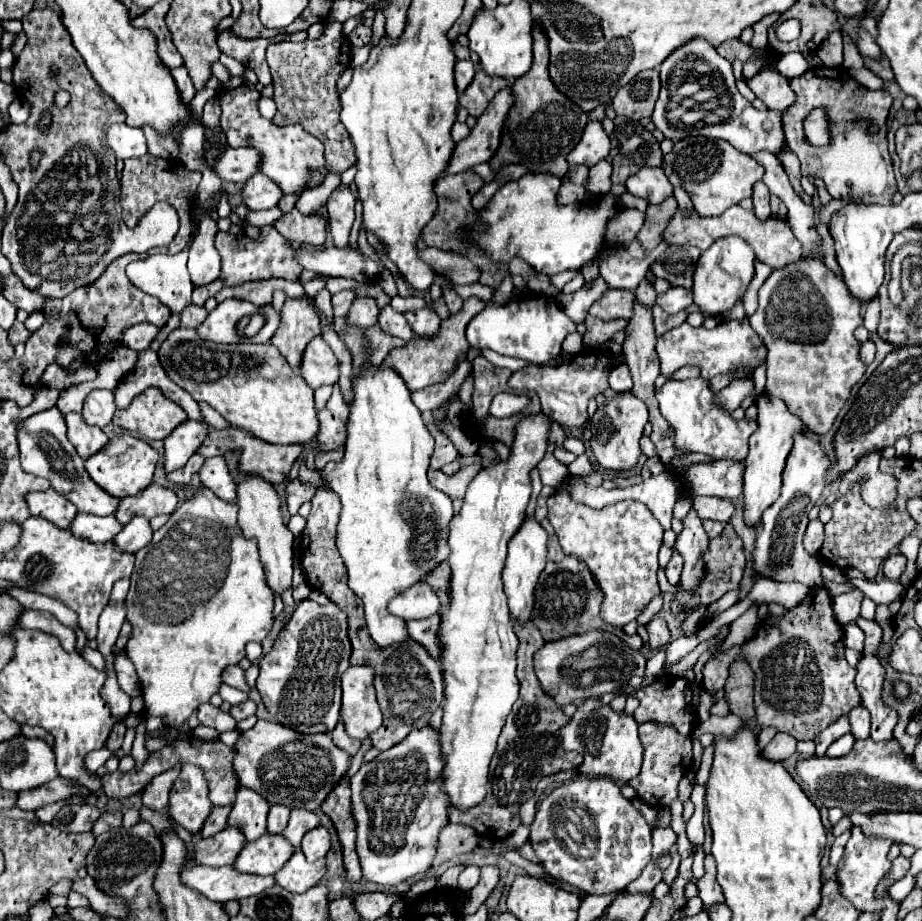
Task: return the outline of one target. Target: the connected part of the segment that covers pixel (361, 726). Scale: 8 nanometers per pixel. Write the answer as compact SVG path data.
M351 666L345 670L345 674L341 676L341 688L343 688L343 698L341 698L341 720L347 728L347 734L351 738L357 738L363 742L361 750L351 758L351 764L347 772L351 779L353 774L361 768L363 764L363 756L367 750L371 750L369 744L369 734L375 732L381 726L381 710L375 698L375 688L373 688L373 668L369 666Z

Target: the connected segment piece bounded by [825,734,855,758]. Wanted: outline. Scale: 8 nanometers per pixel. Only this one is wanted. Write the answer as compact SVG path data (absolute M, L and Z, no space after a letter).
M845 734L845 736L841 736L839 740L835 740L831 746L829 746L829 752L825 752L827 756L843 756L843 754L847 754L849 750L851 750L851 746L855 744L855 738L851 736L851 734Z

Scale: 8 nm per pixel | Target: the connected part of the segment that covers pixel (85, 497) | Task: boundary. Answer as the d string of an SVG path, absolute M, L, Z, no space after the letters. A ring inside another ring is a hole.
M49 408L45 412L25 418L21 422L21 432L17 432L23 470L33 476L47 478L59 494L63 494L67 500L71 500L77 506L79 512L97 514L97 516L115 514L119 500L105 494L97 484L93 484L93 480L85 472L83 458L77 456L75 448L69 444L65 434L67 434L67 426L65 426L63 414L57 408Z

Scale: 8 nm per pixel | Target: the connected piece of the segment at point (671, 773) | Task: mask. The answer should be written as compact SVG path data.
M653 722L639 726L639 740L643 744L643 768L635 780L629 784L637 790L637 796L643 802L649 802L653 808L667 808L677 798L679 780L691 768L691 738L681 736L673 726L659 726Z

